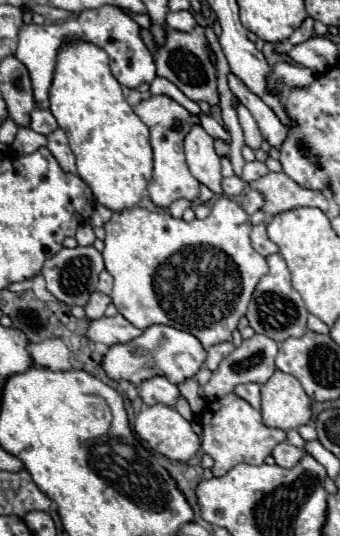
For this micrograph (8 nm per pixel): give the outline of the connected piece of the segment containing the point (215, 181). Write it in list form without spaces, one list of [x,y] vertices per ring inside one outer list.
[[[195,124],[185,136],[183,146],[185,146],[185,160],[189,166],[189,172],[201,184],[205,184],[211,192],[223,194],[221,192],[221,178],[223,178],[221,164],[213,148],[213,138],[199,124]]]

